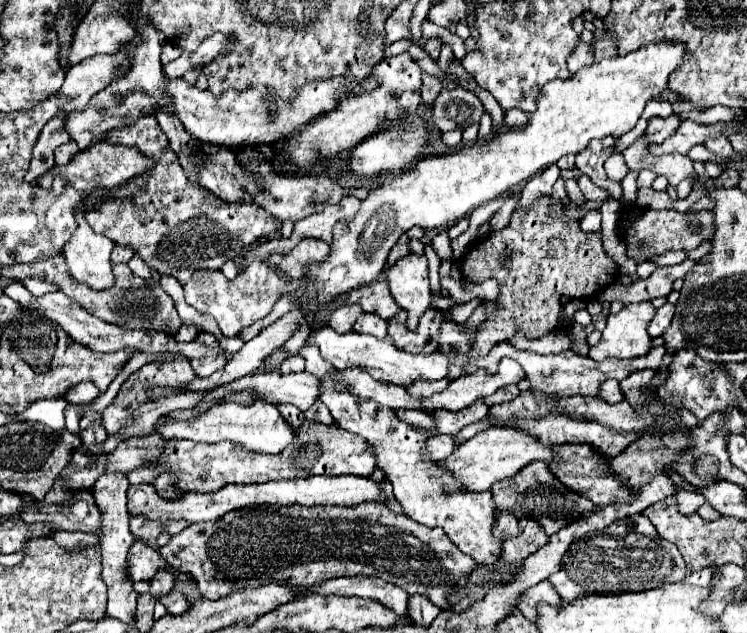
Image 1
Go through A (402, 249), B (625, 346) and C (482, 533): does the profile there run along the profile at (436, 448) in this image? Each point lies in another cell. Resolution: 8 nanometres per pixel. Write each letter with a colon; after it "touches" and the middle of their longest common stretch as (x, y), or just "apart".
A: apart
B: apart
C: touches (421, 453)

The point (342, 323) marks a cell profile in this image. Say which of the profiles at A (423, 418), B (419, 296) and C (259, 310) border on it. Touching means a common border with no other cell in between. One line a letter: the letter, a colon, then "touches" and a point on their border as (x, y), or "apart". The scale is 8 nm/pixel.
A: apart
B: apart
C: apart

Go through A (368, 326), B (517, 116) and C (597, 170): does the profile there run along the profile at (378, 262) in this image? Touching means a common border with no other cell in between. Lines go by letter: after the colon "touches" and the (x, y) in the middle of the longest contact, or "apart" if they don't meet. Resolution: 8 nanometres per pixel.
A: apart
B: touches (518, 126)
C: touches (594, 139)

